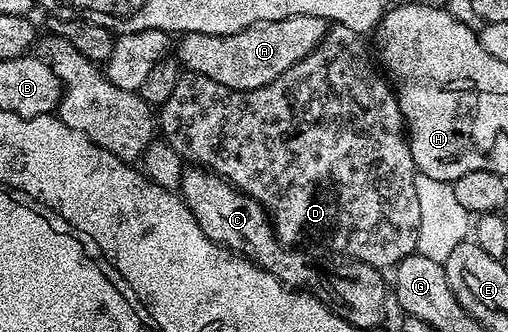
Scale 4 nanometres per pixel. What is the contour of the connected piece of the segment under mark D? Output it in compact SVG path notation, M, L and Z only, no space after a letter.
M340 23L328 26L327 36L322 39L317 45L317 49L313 49L313 53L309 53L301 61L297 61L297 65L293 65L289 69L285 69L285 73L281 73L281 77L277 77L277 81L273 81L269 85L265 85L261 89L253 89L252 91L234 91L228 87L222 87L217 85L217 81L209 81L209 77L201 77L197 73L187 71L186 73L180 74L179 80L177 81L176 87L173 88L173 94L169 97L169 101L165 101L162 107L158 108L157 111L157 127L161 132L162 142L169 144L173 149L177 149L177 153L183 160L188 164L205 167L207 170L212 171L215 175L219 175L224 179L226 183L231 183L239 191L243 191L249 197L253 197L253 201L257 201L261 204L264 209L267 210L267 215L271 218L271 225L275 228L275 236L279 239L279 242L292 248L298 248L299 243L320 243L323 247L328 247L331 251L336 251L339 255L347 255L348 260L356 263L368 263L370 267L378 267L380 269L391 269L394 268L396 263L400 263L405 257L416 254L417 251L417 233L419 232L419 226L421 225L421 205L417 202L417 185L415 184L415 176L417 174L415 170L415 162L411 156L411 150L407 144L407 133L405 130L405 124L403 122L403 114L399 108L399 97L398 94L393 90L392 84L379 76L380 68L374 67L371 64L371 55L367 52L364 36L353 33L353 29L345 29L345 25Z

